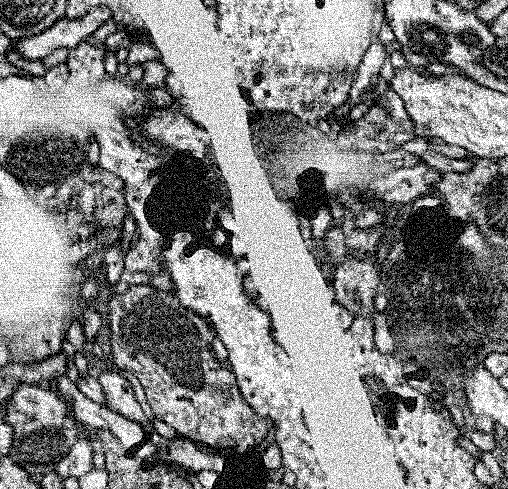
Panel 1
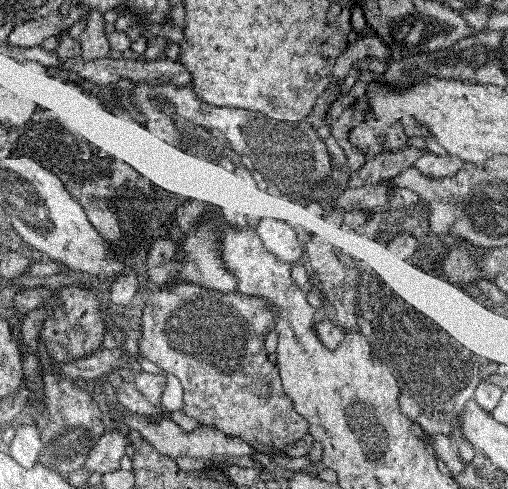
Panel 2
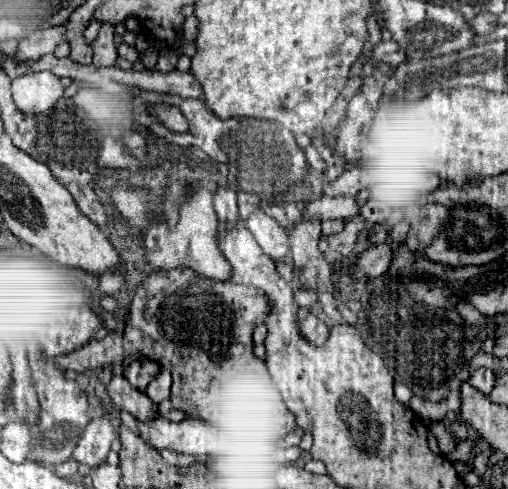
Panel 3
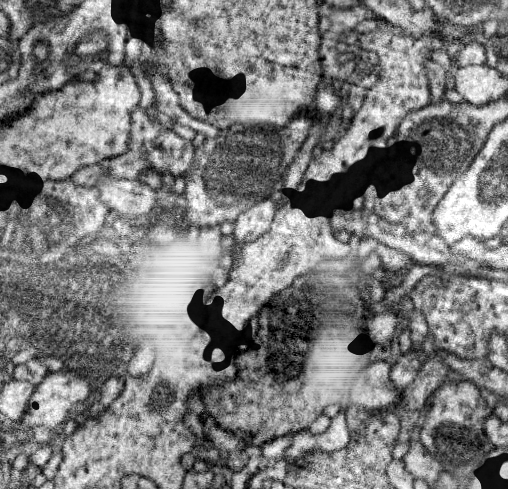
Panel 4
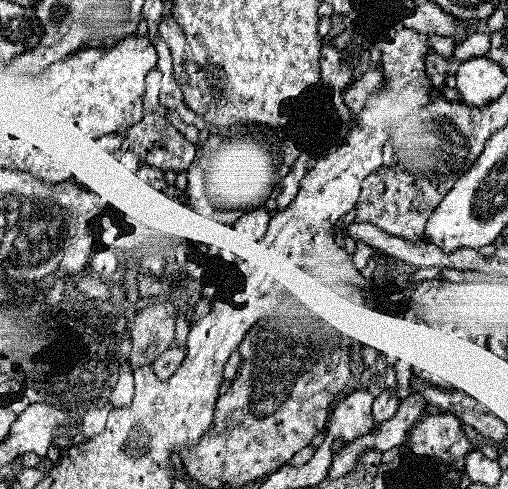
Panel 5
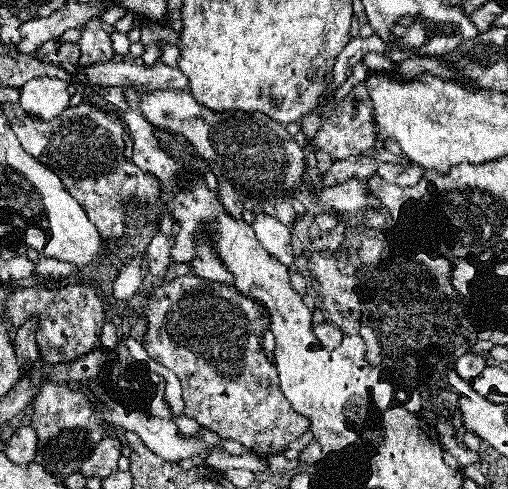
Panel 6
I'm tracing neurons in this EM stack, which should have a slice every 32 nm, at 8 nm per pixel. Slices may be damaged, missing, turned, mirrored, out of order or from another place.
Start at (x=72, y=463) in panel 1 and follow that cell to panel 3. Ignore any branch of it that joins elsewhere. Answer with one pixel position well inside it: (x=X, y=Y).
(x=94, y=445)

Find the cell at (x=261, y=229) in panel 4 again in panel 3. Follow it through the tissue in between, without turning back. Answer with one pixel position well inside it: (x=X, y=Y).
(x=270, y=235)

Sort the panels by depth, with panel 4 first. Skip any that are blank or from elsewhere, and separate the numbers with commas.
4, 5, 1, 6, 2, 3

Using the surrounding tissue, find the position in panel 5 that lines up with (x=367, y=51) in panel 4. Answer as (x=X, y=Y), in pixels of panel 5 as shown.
(x=369, y=50)

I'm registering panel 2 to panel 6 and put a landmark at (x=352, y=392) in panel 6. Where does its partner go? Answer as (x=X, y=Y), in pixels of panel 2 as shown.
(x=352, y=394)

